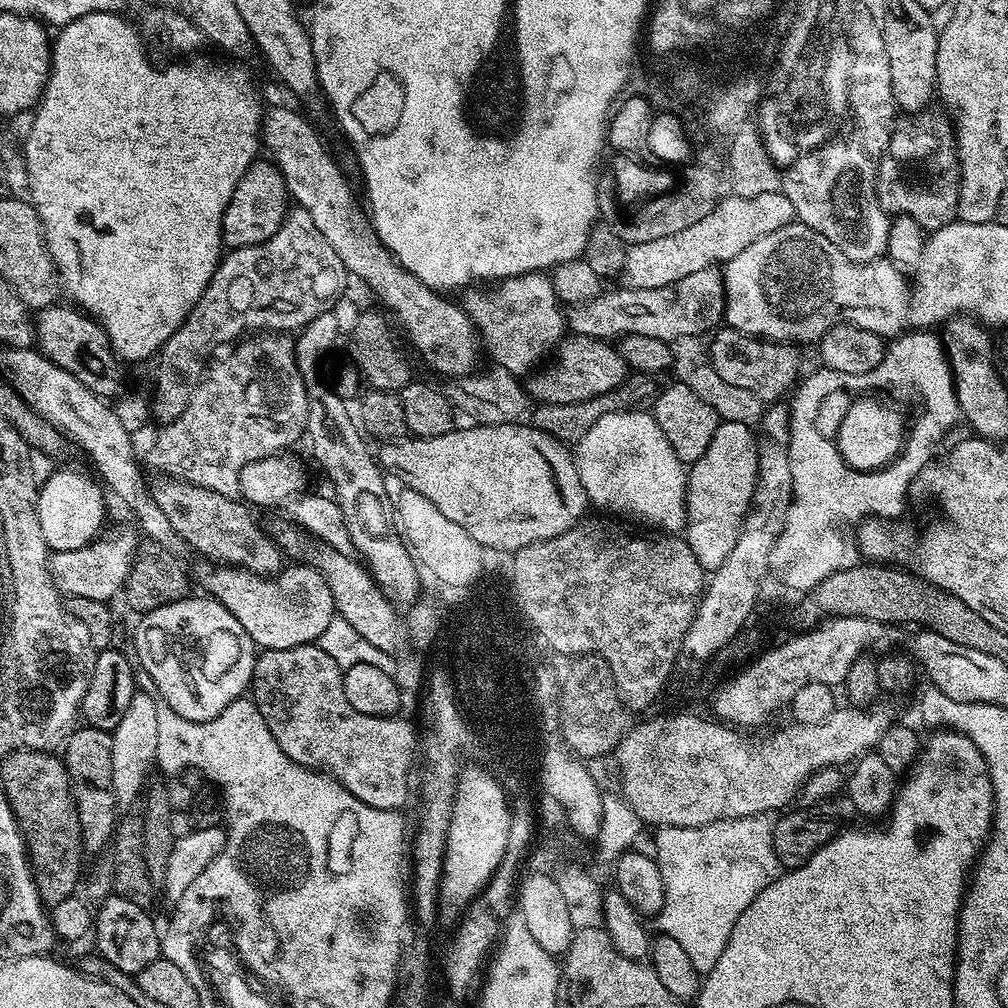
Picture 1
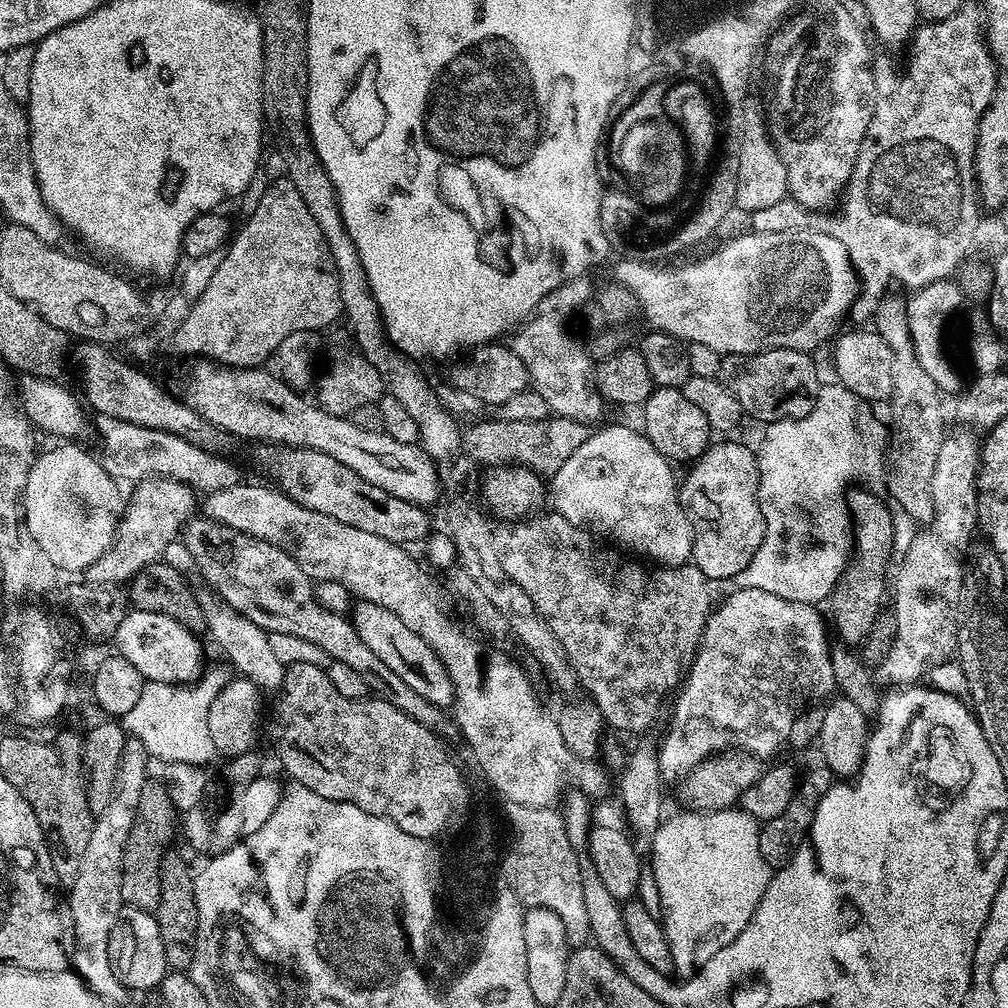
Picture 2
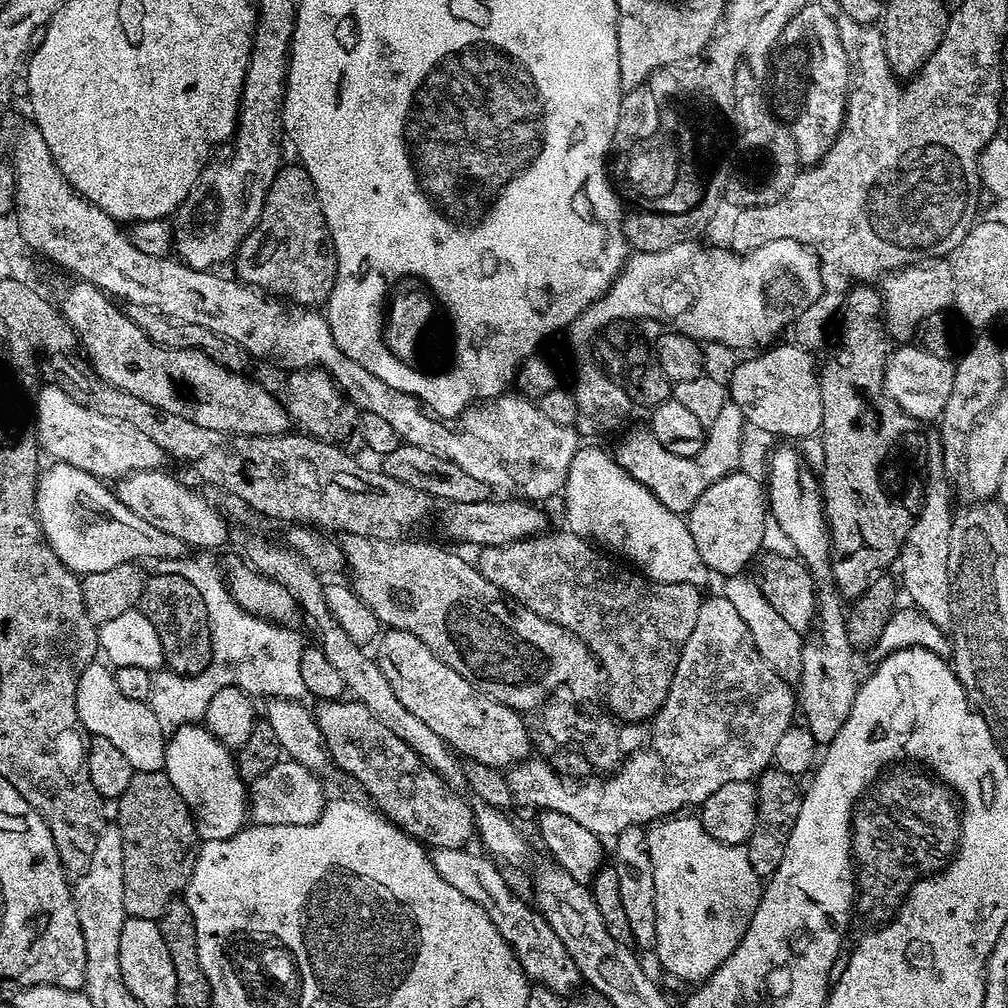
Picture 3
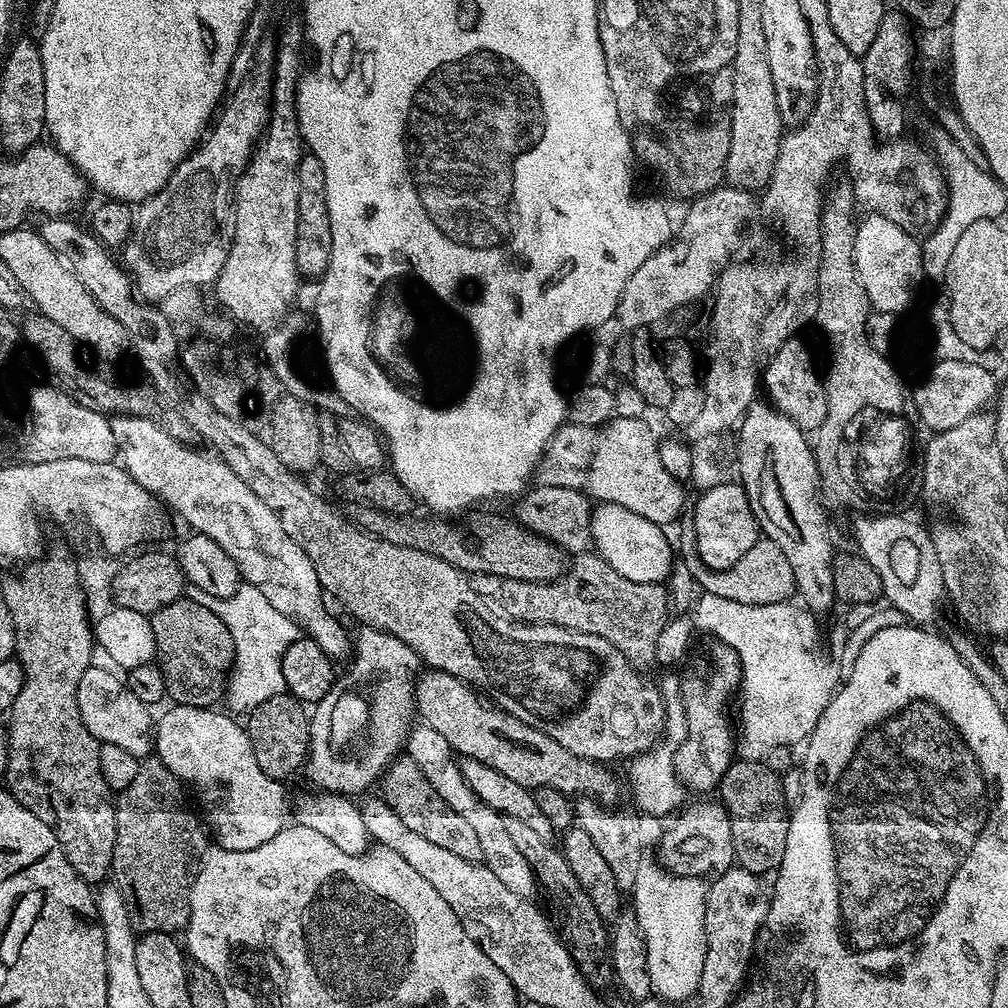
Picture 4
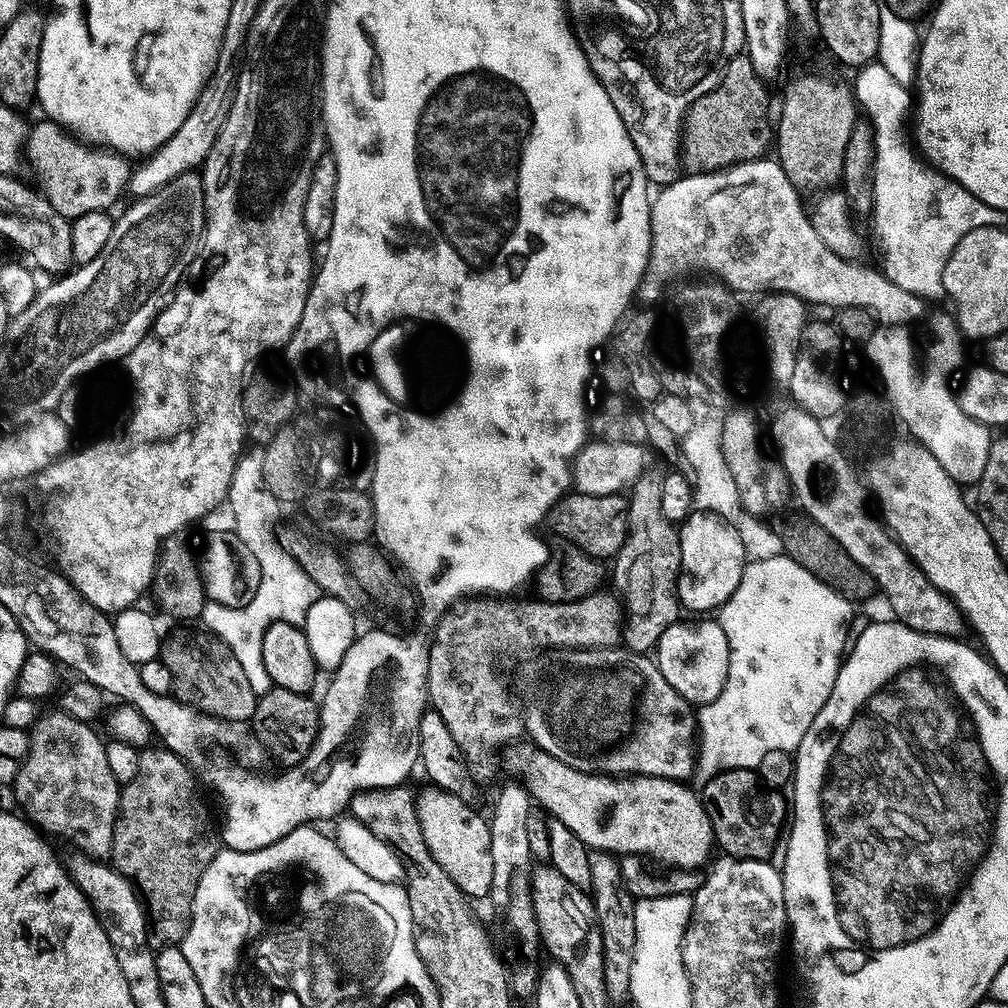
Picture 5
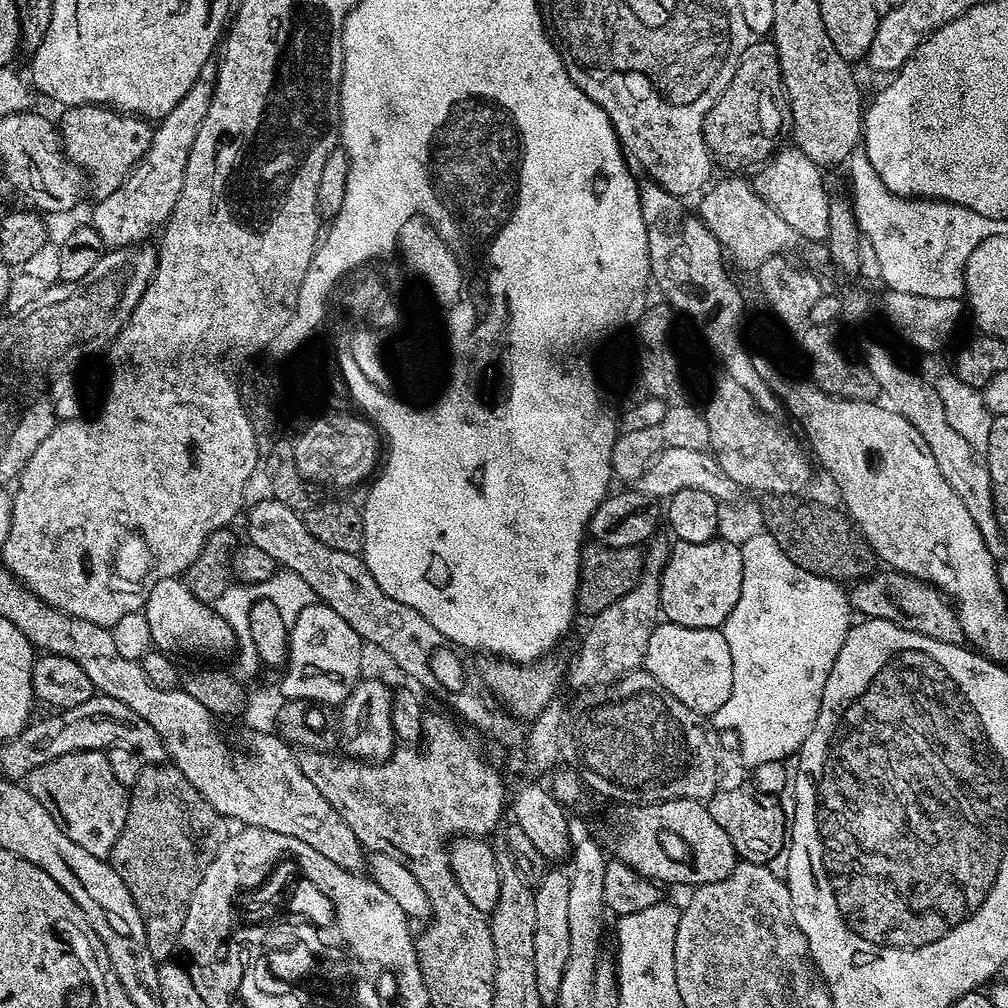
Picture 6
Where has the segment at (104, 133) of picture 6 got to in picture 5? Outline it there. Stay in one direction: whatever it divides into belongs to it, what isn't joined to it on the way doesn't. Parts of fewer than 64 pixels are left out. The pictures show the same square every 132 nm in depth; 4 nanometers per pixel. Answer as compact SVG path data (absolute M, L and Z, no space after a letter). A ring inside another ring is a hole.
M47 118L41 119L41 121L41 124L36 124L33 128L31 125L30 131L27 133L26 160L28 156L37 178L40 179L39 187L54 210L64 217L75 218L87 212L103 212L111 209L111 204L123 194L124 188L126 192L130 184L130 167L128 168L127 162L124 161L127 159L123 155L113 154L108 150L97 150L92 146L84 149L85 145L79 139L69 135L61 125Z

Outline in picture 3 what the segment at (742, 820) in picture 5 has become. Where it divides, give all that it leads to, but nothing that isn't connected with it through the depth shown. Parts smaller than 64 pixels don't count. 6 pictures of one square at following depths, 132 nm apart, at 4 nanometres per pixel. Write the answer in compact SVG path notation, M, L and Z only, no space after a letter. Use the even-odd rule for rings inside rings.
M769 766L760 773L755 781L757 814L753 832L746 843L750 866L761 878L767 878L778 870L782 862L782 854L786 850L786 842L790 838L790 830L798 818L798 810L802 799L802 788L797 777L784 773L778 767Z

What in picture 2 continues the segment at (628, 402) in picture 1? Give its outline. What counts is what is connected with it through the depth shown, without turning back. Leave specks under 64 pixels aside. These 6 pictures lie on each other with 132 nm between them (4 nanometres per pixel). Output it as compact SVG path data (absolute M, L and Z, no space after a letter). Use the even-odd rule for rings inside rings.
M549 415L547 419L532 422L514 422L493 418L476 424L466 432L466 452L480 464L487 466L523 466L532 469L541 478L550 478L586 442L589 425L565 416Z

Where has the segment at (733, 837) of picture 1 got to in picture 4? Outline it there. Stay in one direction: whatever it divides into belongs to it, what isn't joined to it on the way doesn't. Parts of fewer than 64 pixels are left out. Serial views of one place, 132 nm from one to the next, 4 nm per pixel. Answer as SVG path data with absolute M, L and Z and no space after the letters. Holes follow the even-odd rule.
M650 854L644 855L637 869L634 886L630 896L634 900L634 912L646 946L647 974L651 982L651 991L663 1001L673 1004L682 1002L699 991L703 963L706 954L705 902L707 883L701 877L676 876L667 873L657 859Z

